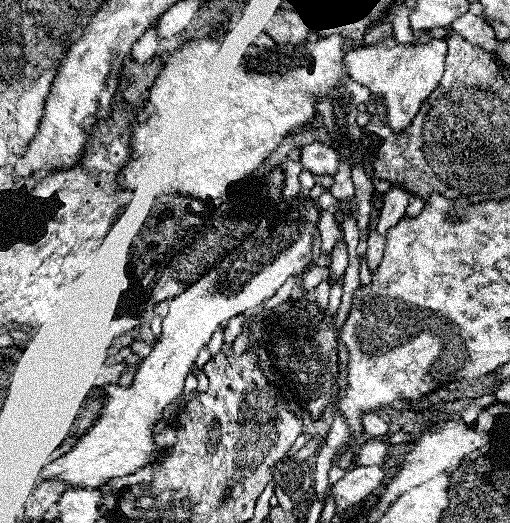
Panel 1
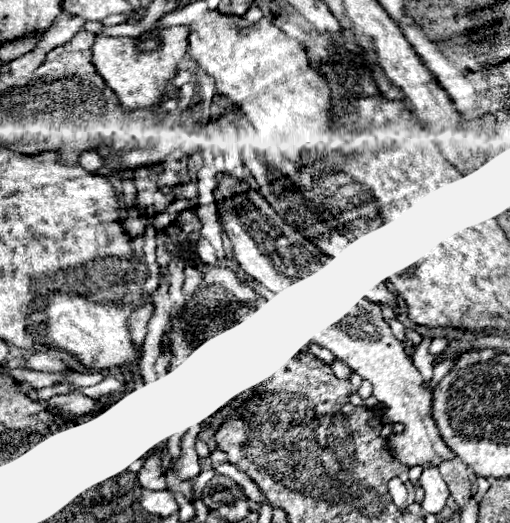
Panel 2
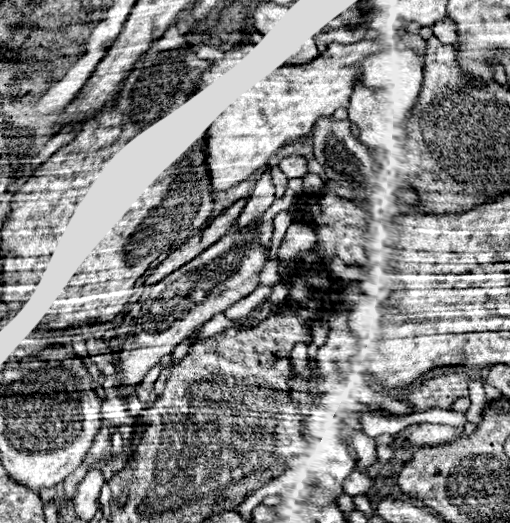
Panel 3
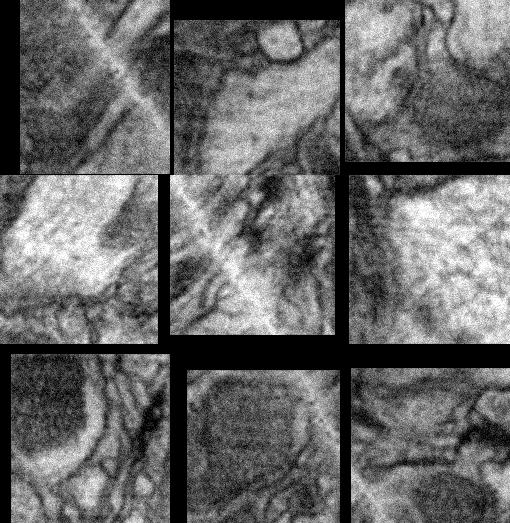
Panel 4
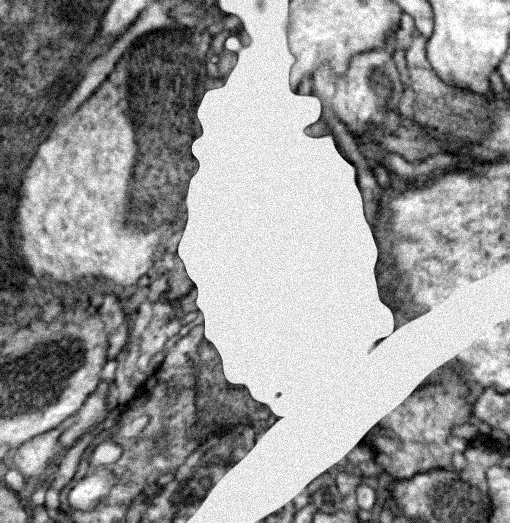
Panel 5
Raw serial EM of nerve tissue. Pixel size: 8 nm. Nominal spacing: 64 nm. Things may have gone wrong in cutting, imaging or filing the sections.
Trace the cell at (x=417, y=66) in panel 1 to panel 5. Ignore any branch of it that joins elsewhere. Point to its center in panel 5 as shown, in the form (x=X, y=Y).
(x=367, y=102)

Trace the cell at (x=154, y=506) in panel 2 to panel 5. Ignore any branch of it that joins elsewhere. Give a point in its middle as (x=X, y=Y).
(x=366, y=496)

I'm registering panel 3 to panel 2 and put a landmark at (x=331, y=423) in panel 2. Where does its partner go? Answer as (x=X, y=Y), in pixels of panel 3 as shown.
(x=182, y=418)

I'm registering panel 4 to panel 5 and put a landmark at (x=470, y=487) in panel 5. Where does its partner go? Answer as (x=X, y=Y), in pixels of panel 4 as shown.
(x=462, y=481)

